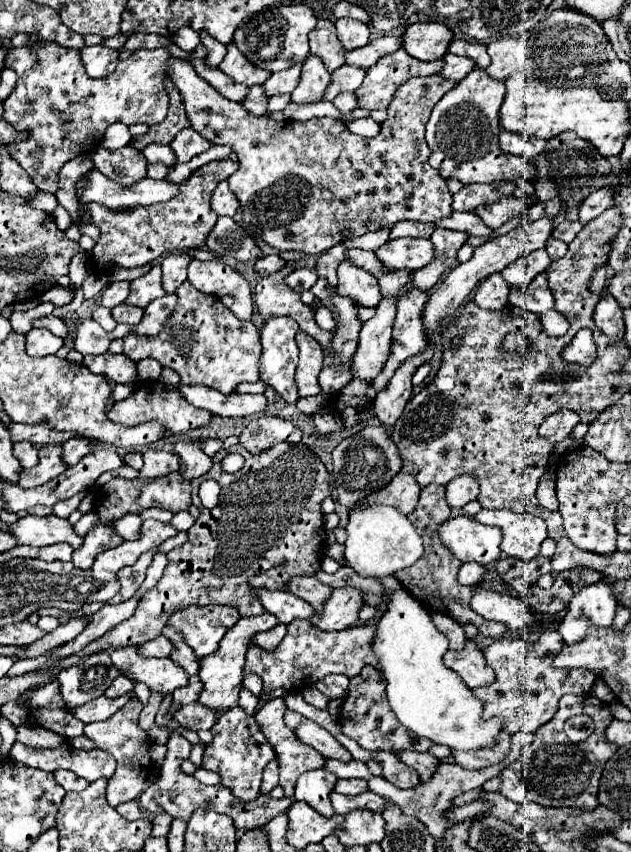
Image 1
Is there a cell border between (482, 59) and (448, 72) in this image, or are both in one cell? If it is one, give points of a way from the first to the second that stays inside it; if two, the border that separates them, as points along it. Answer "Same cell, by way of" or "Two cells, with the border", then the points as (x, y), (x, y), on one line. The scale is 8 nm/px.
Two cells, with the border (446, 53), (452, 53), (453, 55), (468, 57), (471, 61), (475, 62), (475, 68)

